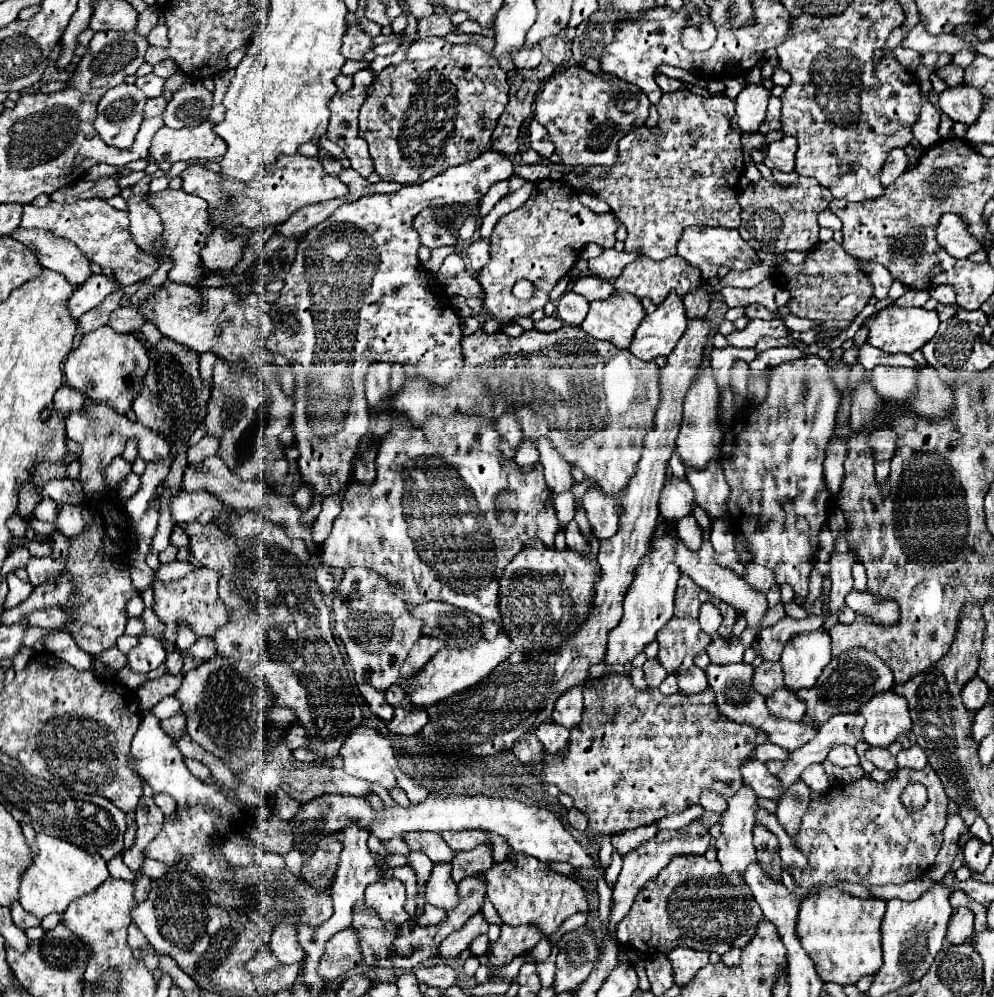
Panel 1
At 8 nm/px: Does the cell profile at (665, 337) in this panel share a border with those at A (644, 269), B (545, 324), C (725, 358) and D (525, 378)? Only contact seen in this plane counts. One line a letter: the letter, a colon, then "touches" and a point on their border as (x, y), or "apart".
A: touches (666, 297)
B: apart
C: apart
D: touches (637, 358)

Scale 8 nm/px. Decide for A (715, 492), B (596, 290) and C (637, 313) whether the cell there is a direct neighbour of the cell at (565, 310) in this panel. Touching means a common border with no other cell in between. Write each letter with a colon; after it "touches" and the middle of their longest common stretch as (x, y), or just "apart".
A: apart
B: touches (579, 294)
C: touches (586, 314)

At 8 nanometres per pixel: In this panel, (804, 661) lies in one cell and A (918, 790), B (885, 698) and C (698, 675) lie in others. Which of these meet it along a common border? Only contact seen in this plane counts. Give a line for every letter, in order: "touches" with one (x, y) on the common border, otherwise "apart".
A: apart
B: apart
C: apart

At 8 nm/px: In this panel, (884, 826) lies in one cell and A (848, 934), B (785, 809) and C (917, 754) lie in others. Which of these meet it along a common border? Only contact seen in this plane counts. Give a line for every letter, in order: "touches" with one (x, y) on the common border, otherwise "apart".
A: touches (828, 885)
B: touches (802, 819)
C: touches (912, 768)

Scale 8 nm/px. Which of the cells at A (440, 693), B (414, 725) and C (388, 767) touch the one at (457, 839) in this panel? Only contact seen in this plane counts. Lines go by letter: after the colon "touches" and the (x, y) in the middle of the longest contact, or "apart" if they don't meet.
A: apart
B: apart
C: apart

